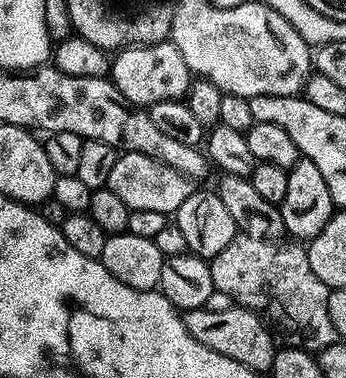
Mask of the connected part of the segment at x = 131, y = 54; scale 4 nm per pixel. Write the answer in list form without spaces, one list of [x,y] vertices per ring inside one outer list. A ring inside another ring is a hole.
[[[170,39],[156,45],[132,45],[114,54],[109,65],[114,92],[129,105],[150,107],[163,101],[182,102],[191,89],[193,74]]]

